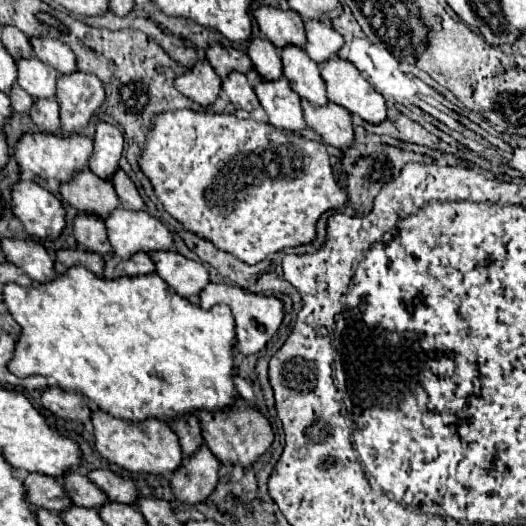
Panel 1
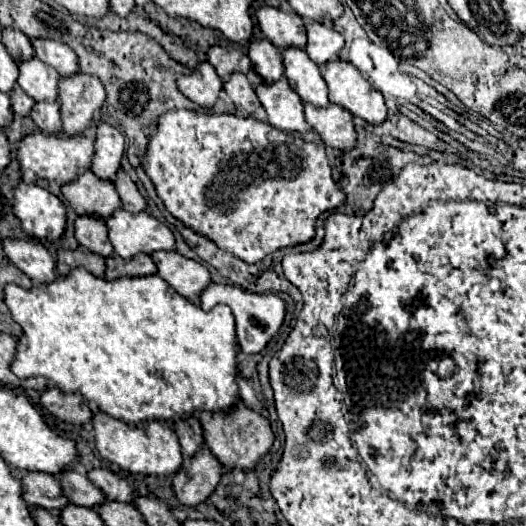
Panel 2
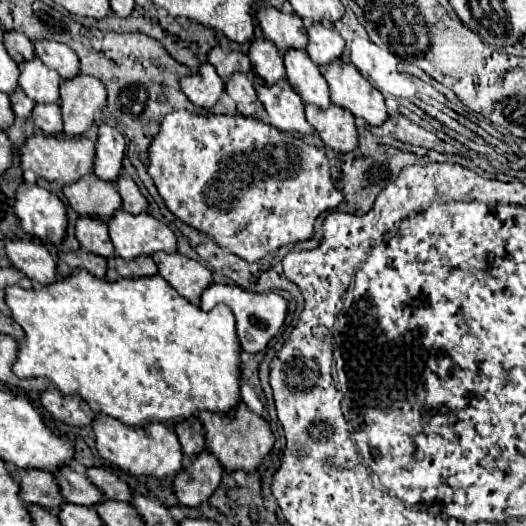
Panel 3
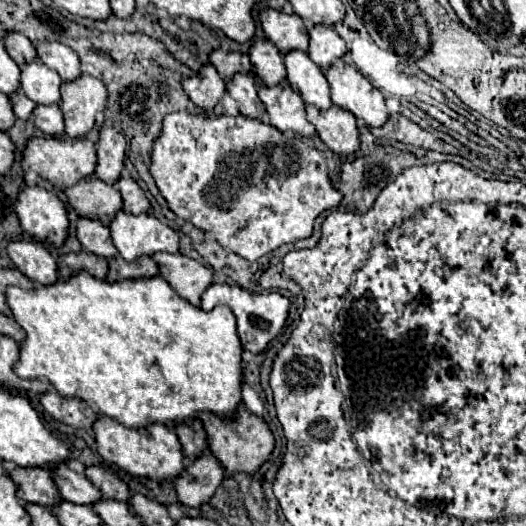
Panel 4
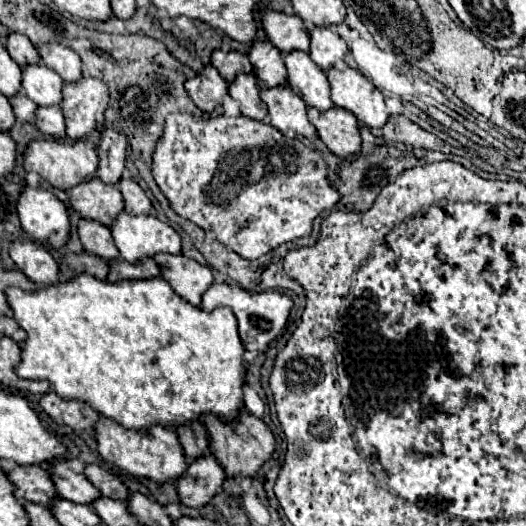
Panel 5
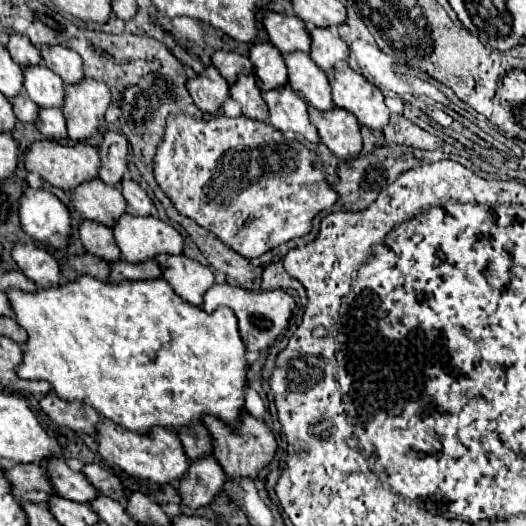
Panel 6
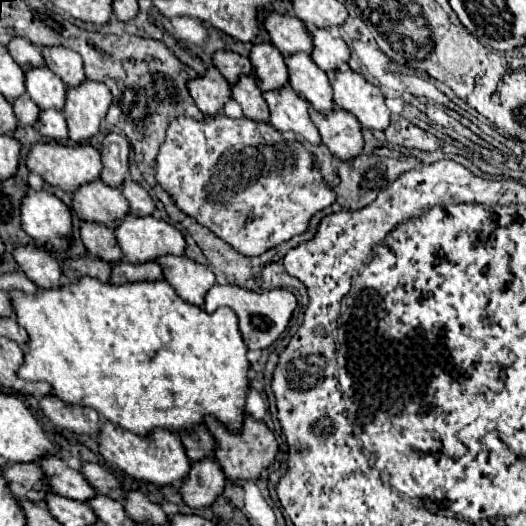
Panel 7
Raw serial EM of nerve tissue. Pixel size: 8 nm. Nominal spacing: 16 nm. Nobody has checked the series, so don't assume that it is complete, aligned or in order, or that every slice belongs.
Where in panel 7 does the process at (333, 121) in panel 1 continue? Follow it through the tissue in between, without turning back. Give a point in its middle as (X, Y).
(341, 134)

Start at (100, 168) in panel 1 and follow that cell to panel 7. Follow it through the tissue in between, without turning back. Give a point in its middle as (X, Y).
(116, 153)

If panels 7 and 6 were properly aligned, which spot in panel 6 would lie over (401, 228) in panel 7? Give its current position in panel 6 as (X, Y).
(401, 228)

